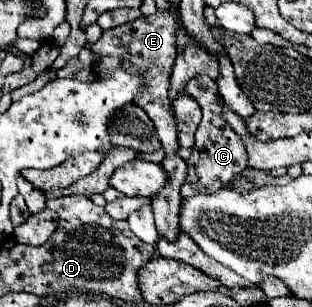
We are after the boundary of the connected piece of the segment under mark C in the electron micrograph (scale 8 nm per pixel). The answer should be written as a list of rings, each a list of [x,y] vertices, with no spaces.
[[[198,76],[186,84],[186,94],[190,94],[202,108],[202,122],[196,130],[196,144],[192,148],[192,156],[186,160],[186,182],[182,184],[180,194],[194,196],[202,192],[214,192],[220,186],[228,184],[238,172],[242,172],[248,166],[246,158],[246,146],[238,134],[224,122],[222,118],[222,106],[218,102],[218,88],[216,82],[210,80],[208,76]]]

